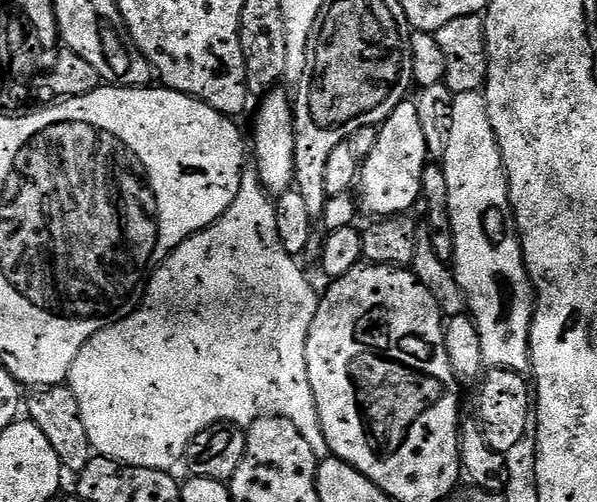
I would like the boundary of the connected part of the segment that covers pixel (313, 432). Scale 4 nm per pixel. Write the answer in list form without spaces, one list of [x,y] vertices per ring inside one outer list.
[[[243,170],[240,193],[236,193],[236,201],[228,205],[226,212],[200,233],[184,240],[155,269],[144,288],[144,294],[141,296],[142,304],[139,307],[137,304],[123,319],[117,319],[112,326],[105,327],[103,331],[93,335],[84,345],[84,349],[80,349],[76,361],[72,363],[68,386],[80,405],[80,417],[84,417],[84,429],[88,429],[90,446],[101,458],[115,459],[144,469],[170,471],[177,463],[181,464],[185,460],[191,441],[200,433],[204,433],[204,429],[217,423],[236,423],[246,429],[256,420],[263,419],[265,415],[279,415],[292,421],[292,425],[300,429],[300,437],[304,437],[304,441],[312,445],[312,453],[318,460],[331,458],[330,446],[320,425],[320,413],[316,409],[316,397],[308,381],[308,361],[306,360],[308,333],[312,329],[319,296],[314,295],[313,285],[306,280],[305,273],[298,268],[299,260],[290,255],[280,241],[280,229],[276,229],[274,205],[275,200],[262,186],[257,170]]]

